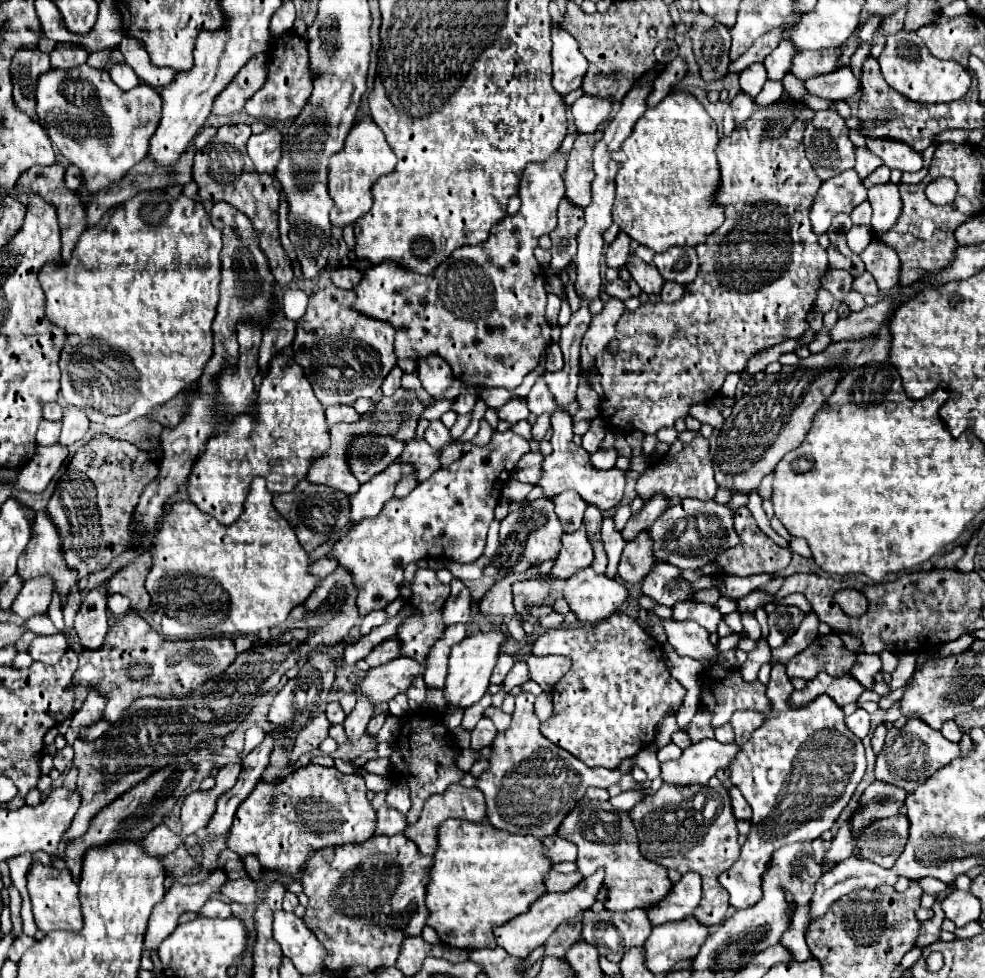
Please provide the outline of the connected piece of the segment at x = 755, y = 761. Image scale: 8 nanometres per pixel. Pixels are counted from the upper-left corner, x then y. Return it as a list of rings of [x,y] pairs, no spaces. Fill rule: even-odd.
[[[782,662],[774,664],[770,682],[766,686],[766,694],[772,700],[774,716],[766,720],[758,730],[752,732],[750,740],[740,746],[738,756],[730,762],[730,780],[734,786],[740,788],[748,804],[752,806],[752,830],[748,834],[748,842],[742,846],[740,858],[734,862],[730,872],[724,872],[720,884],[730,892],[730,904],[734,908],[748,908],[756,904],[762,898],[762,872],[766,870],[766,864],[772,856],[772,852],[784,844],[790,844],[794,840],[814,840],[822,832],[830,830],[834,822],[838,820],[840,812],[848,804],[850,796],[854,794],[858,782],[862,780],[866,772],[866,758],[864,758],[864,746],[858,736],[854,736],[846,724],[844,724],[844,712],[830,696],[818,696],[814,704],[808,704],[806,708],[790,708],[788,698],[794,690],[790,684],[790,678],[786,674],[786,666]],[[770,816],[784,816],[784,824],[768,824]]]

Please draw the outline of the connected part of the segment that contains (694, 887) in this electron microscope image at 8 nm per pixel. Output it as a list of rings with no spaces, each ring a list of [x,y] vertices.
[[[696,872],[684,874],[670,892],[672,894],[666,896],[666,900],[658,904],[658,908],[650,908],[648,912],[648,918],[654,926],[664,924],[664,922],[682,920],[696,910],[696,906],[700,904],[700,896],[702,896],[700,876]]]

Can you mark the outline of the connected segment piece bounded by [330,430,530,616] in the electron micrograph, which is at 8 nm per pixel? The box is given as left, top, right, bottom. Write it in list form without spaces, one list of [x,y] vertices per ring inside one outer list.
[[[494,432],[488,446],[472,446],[470,452],[464,452],[450,468],[436,470],[428,480],[418,484],[406,498],[392,498],[386,508],[374,518],[360,520],[352,526],[330,552],[332,558],[340,562],[340,566],[350,568],[356,584],[358,584],[358,610],[362,616],[372,610],[386,608],[392,600],[400,596],[400,588],[404,584],[404,568],[412,562],[420,560],[420,552],[428,554],[428,558],[446,558],[460,564],[474,562],[482,556],[486,546],[486,534],[490,522],[494,520],[494,508],[500,500],[502,486],[510,480],[516,462],[530,452],[528,440],[508,432]]]

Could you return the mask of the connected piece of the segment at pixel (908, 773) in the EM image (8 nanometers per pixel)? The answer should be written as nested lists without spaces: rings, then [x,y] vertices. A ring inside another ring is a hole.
[[[912,718],[912,720],[906,722],[904,728],[894,728],[892,726],[888,730],[884,748],[880,750],[880,754],[876,758],[902,758],[902,760],[884,760],[882,766],[880,766],[880,772],[876,774],[876,778],[886,780],[886,782],[894,782],[894,784],[898,784],[902,780],[902,786],[908,786],[906,782],[910,782],[910,780],[922,782],[932,772],[936,772],[938,768],[946,766],[950,760],[954,760],[958,756],[960,756],[958,744],[946,740],[938,730],[930,728],[926,722],[922,722],[918,718]],[[900,764],[906,764],[906,766],[900,766]]]

